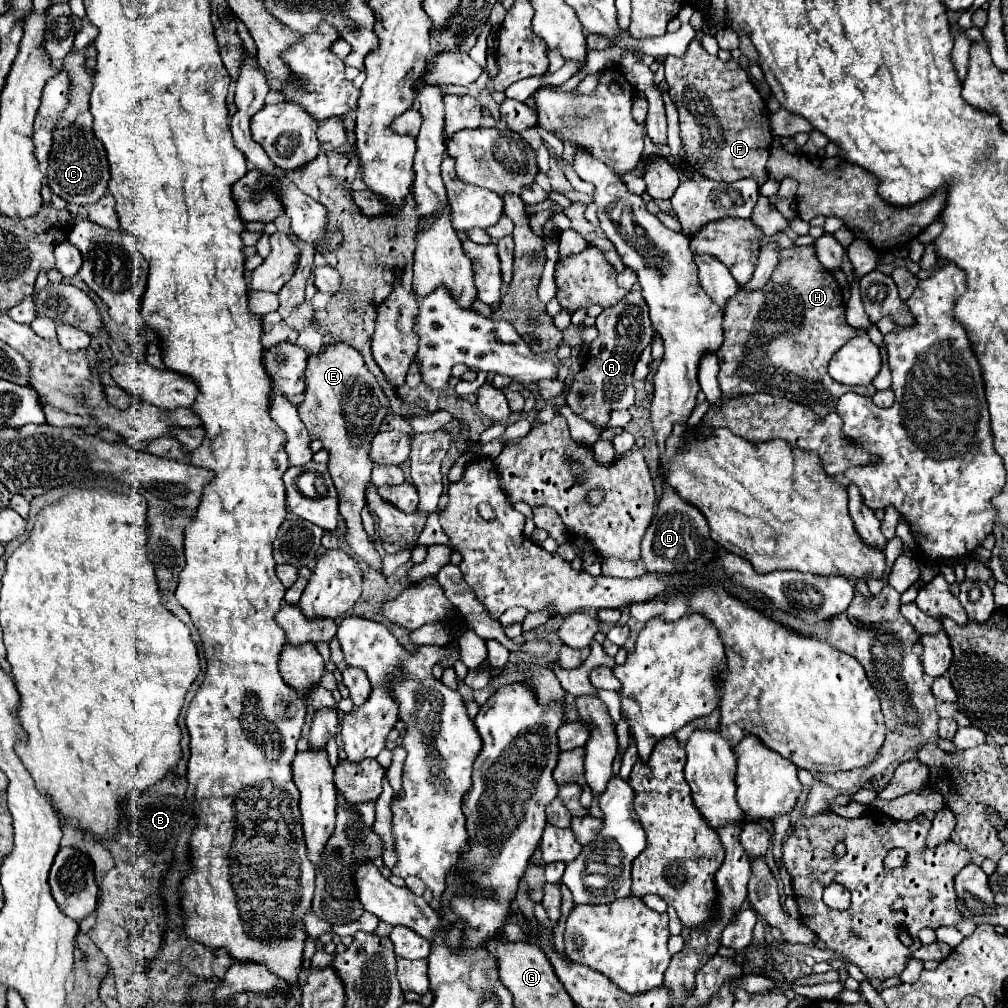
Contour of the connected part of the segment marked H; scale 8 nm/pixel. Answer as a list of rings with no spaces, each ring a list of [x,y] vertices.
[[[813,246],[796,250],[796,247],[782,249],[781,260],[770,278],[770,282],[756,292],[738,290],[732,300],[728,300],[724,310],[724,344],[720,346],[718,360],[720,360],[720,390],[724,396],[738,396],[738,394],[754,394],[754,392],[770,392],[772,396],[784,396],[792,402],[804,406],[816,406],[820,416],[828,416],[834,412],[836,400],[846,392],[856,392],[862,396],[872,397],[876,393],[874,384],[868,386],[844,386],[838,384],[828,376],[828,360],[832,354],[842,348],[852,336],[866,334],[864,328],[852,328],[846,322],[846,306],[842,298],[840,284],[836,284],[834,274],[824,268],[816,256]]]

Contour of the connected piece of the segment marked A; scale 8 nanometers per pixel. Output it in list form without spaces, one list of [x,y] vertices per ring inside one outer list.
[[[628,292],[618,304],[606,308],[596,318],[598,338],[592,342],[582,370],[572,378],[566,390],[566,404],[592,426],[604,428],[610,422],[612,410],[628,410],[636,402],[632,372],[640,352],[650,346],[654,330],[648,316],[648,306],[640,292]]]

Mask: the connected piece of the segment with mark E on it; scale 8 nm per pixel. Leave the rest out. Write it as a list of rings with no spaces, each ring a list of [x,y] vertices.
[[[342,340],[326,344],[322,352],[310,354],[306,366],[306,390],[304,402],[298,406],[298,416],[306,424],[310,438],[318,438],[322,446],[330,452],[328,470],[338,488],[340,498],[340,514],[344,516],[348,530],[346,538],[358,558],[366,560],[374,568],[382,568],[380,554],[370,544],[362,520],[360,510],[366,506],[364,488],[370,484],[372,460],[368,458],[368,450],[372,446],[372,436],[380,430],[384,416],[388,414],[390,402],[378,384],[378,378],[368,372],[364,358],[350,344]]]

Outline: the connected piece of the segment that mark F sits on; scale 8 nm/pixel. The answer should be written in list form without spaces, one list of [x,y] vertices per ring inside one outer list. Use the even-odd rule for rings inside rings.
[[[696,40],[690,42],[684,58],[668,56],[664,68],[670,96],[680,114],[680,138],[686,160],[712,180],[754,178],[758,184],[764,184],[768,180],[766,162],[772,144],[770,114],[764,98],[750,84],[746,70],[732,58],[722,62],[718,56],[710,56]]]

